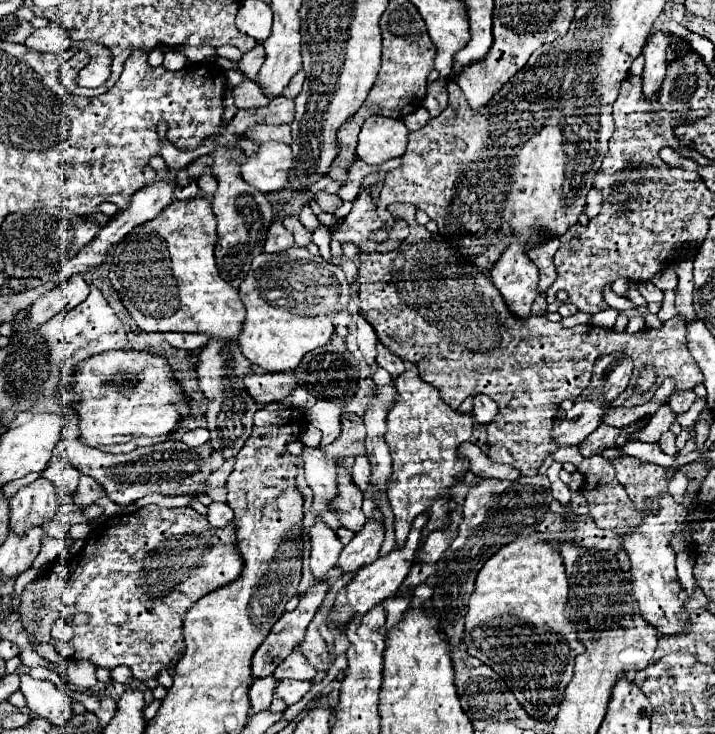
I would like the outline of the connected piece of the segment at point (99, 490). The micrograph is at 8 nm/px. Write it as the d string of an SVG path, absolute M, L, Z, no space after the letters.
M87 474L79 476L79 486L73 494L73 504L87 508L89 504L93 504L95 500L103 498L103 486L99 486L99 482L95 482L95 478L87 478Z

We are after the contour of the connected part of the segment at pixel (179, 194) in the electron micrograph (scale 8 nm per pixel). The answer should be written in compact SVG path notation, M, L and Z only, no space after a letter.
M189 182L187 186L177 186L177 192L175 192L177 200L189 200L189 198L195 198L195 196L199 196L197 182Z

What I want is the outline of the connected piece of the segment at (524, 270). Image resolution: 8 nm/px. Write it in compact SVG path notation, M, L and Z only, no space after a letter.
M511 234L509 246L503 250L489 276L503 294L509 310L521 318L527 318L531 304L537 296L539 274L519 238Z

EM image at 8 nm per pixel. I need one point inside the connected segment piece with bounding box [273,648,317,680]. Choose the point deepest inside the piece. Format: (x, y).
(296, 666)

